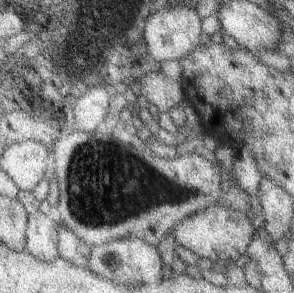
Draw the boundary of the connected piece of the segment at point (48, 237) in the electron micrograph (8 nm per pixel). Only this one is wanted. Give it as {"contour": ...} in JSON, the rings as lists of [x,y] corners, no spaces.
{"contour":[[[39,210],[26,216],[24,251],[39,260],[51,260],[56,253],[56,223]]]}

